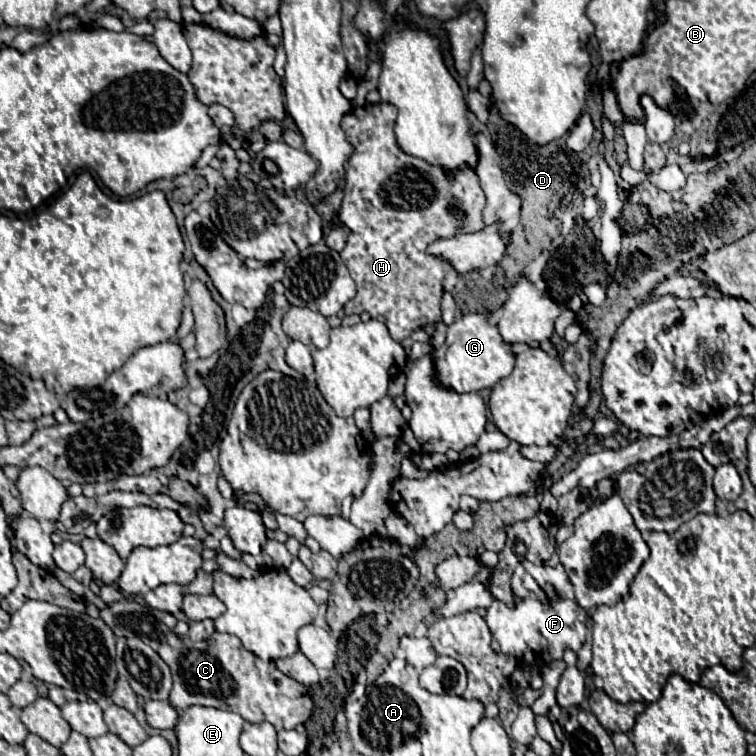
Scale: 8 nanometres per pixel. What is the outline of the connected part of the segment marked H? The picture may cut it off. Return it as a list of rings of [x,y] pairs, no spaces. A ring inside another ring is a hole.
[[[392,104],[356,106],[342,118],[342,130],[356,152],[346,166],[346,188],[338,218],[364,240],[364,244],[342,252],[342,260],[358,286],[358,294],[344,310],[346,314],[368,312],[374,320],[388,326],[392,340],[400,342],[412,330],[440,320],[442,280],[450,266],[428,256],[426,244],[460,230],[480,230],[484,226],[482,210],[486,196],[474,170],[460,170],[454,182],[448,184],[440,168],[404,154],[396,146],[394,122],[396,108]],[[454,196],[466,210],[464,218],[448,210]]]

